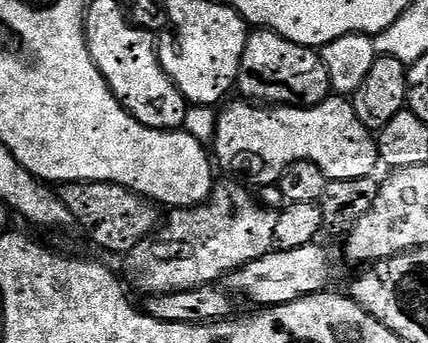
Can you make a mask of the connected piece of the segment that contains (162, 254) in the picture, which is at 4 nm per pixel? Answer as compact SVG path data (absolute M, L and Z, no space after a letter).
M236 180L217 181L212 188L212 194L197 206L176 208L172 214L163 219L162 225L151 238L142 240L142 244L134 244L128 254L123 255L123 277L128 277L127 285L141 290L144 296L157 294L173 294L183 290L193 290L199 286L210 286L227 279L238 268L242 268L250 260L258 260L272 253L274 240L274 224L278 224L278 213L264 205L254 197L253 191L247 185Z

